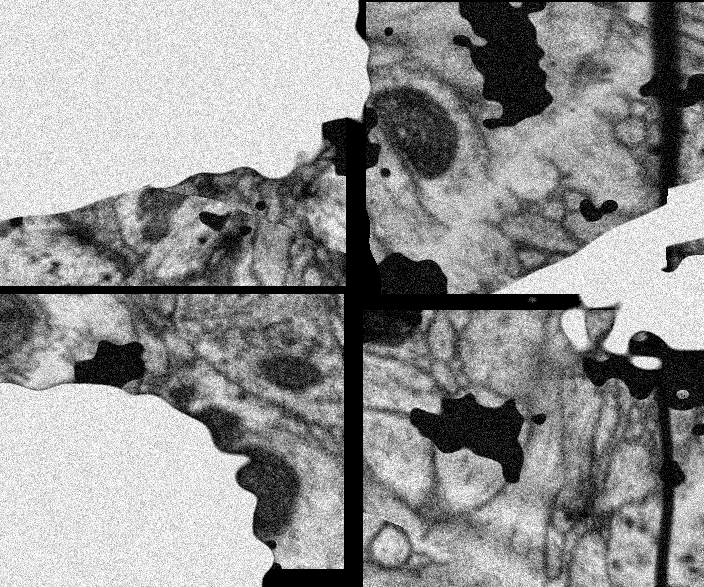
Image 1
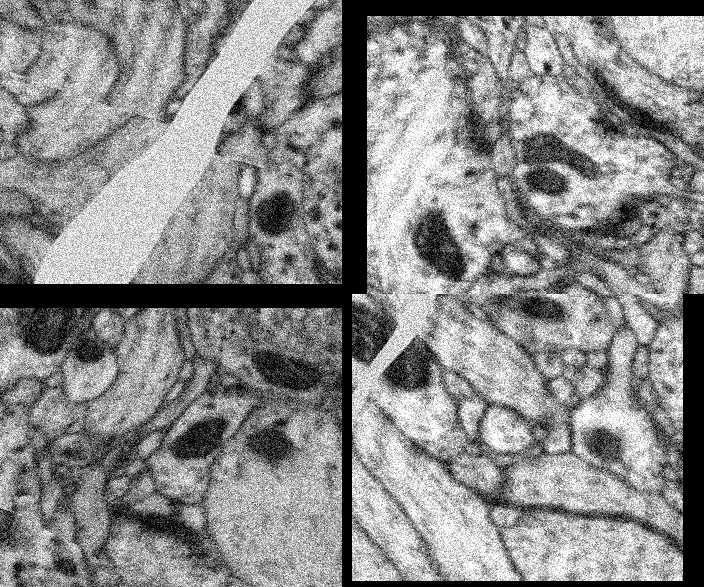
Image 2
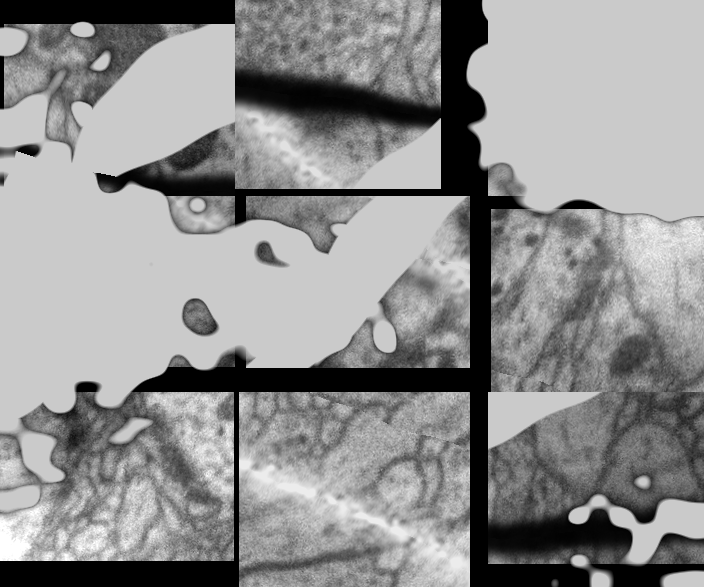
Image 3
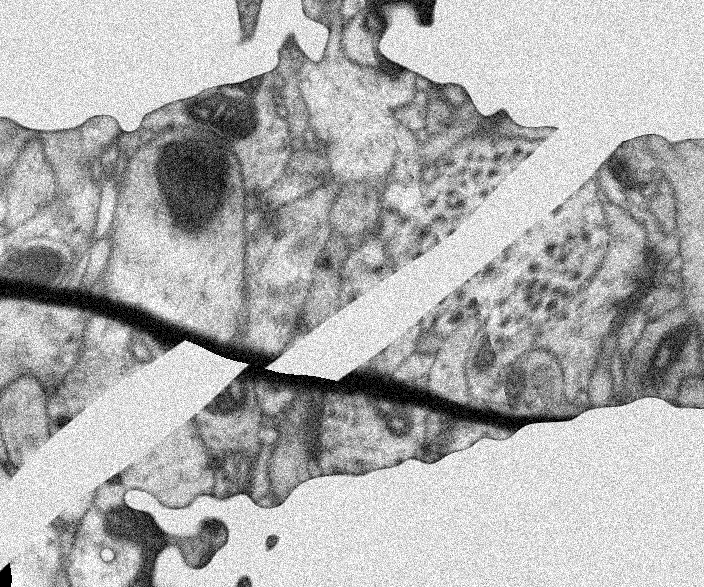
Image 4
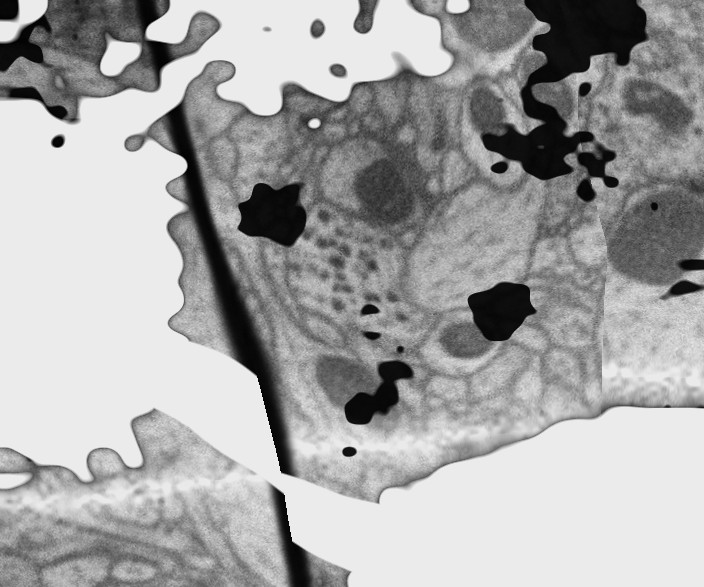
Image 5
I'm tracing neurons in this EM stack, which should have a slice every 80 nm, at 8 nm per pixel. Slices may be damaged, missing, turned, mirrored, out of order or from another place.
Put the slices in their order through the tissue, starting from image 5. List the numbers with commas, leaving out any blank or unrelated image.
5, 4, 1, 3, 2

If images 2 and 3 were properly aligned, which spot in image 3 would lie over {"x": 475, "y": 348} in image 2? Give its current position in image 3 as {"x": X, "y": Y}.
{"x": 448, "y": 406}

